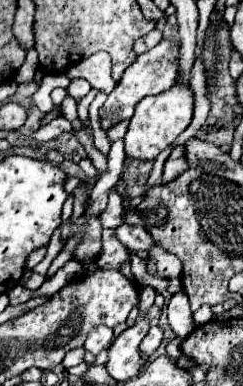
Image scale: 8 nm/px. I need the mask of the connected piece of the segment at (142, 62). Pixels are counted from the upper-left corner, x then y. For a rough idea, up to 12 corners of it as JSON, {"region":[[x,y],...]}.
{"region":[[178,44],[138,56],[100,108],[104,130],[178,80]]}

